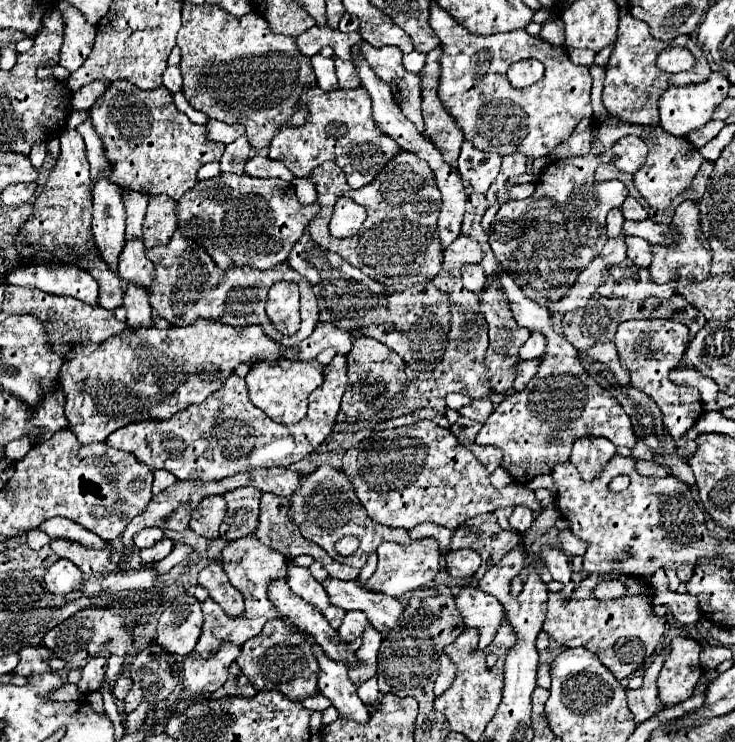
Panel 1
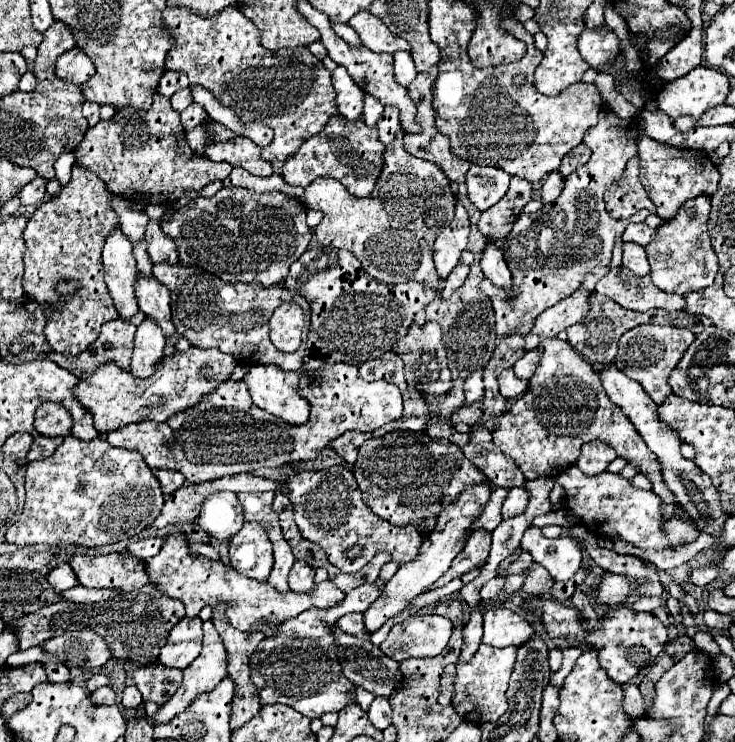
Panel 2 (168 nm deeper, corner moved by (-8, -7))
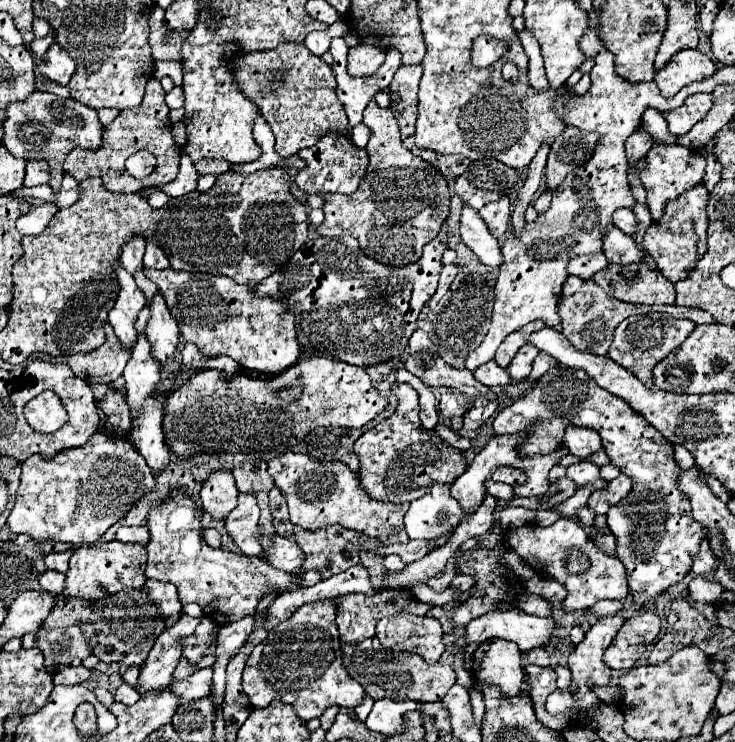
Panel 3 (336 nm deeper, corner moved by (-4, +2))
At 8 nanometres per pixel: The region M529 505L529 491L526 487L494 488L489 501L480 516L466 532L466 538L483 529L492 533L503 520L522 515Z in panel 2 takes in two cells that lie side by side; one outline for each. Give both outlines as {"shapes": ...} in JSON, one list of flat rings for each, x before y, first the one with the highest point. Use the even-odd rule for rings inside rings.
{"shapes":[[[526,487,508,488,508,494,501,507,501,518,506,520,522,515,529,505,529,491]],[[492,487,492,492,489,501,481,511,480,516,474,524,466,532,466,538,471,537,475,531,483,529,488,533,492,533,497,526,501,524,504,520,501,518,501,507,505,498,508,494,508,488,494,488]]]}

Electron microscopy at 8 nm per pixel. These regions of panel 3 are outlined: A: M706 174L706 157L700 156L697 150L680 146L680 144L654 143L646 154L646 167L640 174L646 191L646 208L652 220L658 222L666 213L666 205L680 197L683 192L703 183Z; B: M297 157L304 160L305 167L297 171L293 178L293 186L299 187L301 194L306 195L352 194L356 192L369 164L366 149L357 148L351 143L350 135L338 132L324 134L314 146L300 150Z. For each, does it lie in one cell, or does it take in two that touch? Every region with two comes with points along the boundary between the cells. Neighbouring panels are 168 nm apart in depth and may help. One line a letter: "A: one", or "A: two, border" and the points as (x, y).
A: one
B: one

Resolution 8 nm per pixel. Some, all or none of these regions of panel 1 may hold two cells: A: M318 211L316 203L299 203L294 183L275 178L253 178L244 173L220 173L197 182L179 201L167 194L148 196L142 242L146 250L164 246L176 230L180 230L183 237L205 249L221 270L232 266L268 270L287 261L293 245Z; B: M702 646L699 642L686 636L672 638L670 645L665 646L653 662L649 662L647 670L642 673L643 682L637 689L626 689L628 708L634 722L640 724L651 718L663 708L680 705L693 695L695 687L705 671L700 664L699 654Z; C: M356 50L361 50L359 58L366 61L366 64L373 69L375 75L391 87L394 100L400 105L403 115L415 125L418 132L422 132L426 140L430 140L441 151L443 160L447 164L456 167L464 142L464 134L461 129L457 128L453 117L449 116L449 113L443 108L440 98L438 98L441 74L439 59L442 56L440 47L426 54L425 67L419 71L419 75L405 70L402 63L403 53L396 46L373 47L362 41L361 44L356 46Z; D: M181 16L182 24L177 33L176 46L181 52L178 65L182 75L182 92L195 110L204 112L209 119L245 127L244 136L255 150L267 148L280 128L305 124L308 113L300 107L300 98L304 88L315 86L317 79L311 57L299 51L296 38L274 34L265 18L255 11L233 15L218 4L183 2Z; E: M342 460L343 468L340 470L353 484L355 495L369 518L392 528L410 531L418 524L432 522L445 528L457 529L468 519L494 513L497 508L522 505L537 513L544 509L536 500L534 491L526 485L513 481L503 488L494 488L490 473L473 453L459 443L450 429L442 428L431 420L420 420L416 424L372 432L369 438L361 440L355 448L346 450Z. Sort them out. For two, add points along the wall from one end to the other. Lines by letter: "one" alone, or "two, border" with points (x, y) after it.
A: two, border (177, 201), (175, 213), (178, 229)
B: two, border (670, 645), (668, 655), (655, 681), (657, 697), (663, 707)
C: two, border (418, 75), (420, 78), (422, 133)
D: one
E: one

